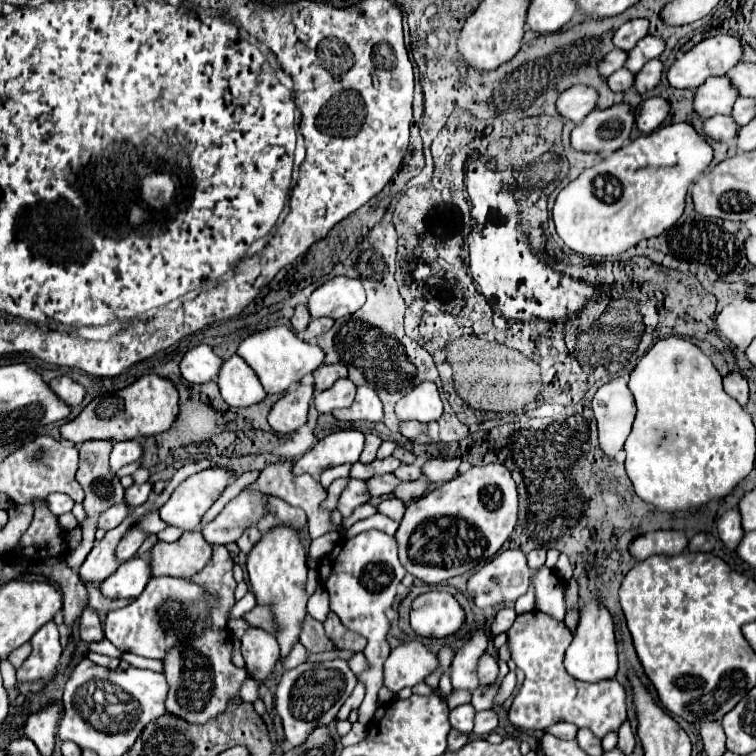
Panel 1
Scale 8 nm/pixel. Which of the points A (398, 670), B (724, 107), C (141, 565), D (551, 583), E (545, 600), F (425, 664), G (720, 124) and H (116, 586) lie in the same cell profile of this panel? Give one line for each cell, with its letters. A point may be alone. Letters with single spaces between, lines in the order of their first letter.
A F
B
C H
D E
G

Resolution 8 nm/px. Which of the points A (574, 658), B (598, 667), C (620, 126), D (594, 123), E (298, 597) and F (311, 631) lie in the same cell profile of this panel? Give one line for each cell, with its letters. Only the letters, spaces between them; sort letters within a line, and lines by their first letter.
A B
C D
E
F

